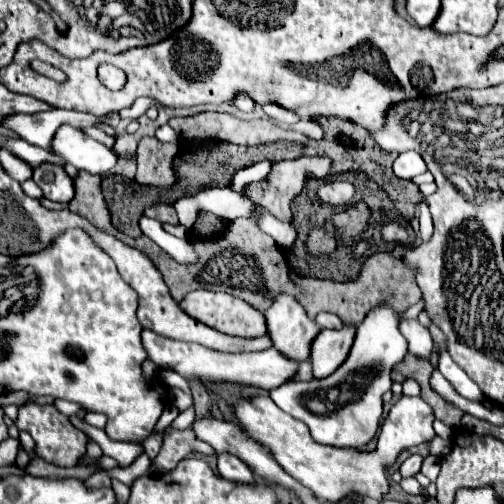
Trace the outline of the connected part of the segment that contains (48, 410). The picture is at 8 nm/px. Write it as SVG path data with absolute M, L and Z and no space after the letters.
M26 404L20 408L18 418L16 418L18 430L26 430L34 442L36 442L36 454L44 458L46 462L52 462L56 466L76 466L78 458L86 452L86 446L90 438L82 432L76 430L70 422L68 416L58 412L56 406L42 406L42 404Z

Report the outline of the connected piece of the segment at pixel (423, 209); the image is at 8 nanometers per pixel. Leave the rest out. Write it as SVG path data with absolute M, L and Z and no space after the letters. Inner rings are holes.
M425 201L420 202L417 205L417 208L420 213L420 216L419 216L420 232L421 232L423 241L426 242L430 239L430 236L433 233L433 221Z

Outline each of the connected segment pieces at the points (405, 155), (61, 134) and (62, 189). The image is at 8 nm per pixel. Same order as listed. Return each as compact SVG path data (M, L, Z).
M402 152L394 162L394 174L400 178L410 180L422 172L426 172L426 164L418 152Z
M66 124L56 130L50 148L64 162L90 174L106 174L116 164L116 156L110 148Z
M40 164L34 168L34 182L42 188L44 198L60 204L68 204L74 198L72 178L60 164Z

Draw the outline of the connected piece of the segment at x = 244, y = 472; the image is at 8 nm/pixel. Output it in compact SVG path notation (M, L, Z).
M218 454L218 472L222 478L238 484L254 484L250 468L232 454Z

